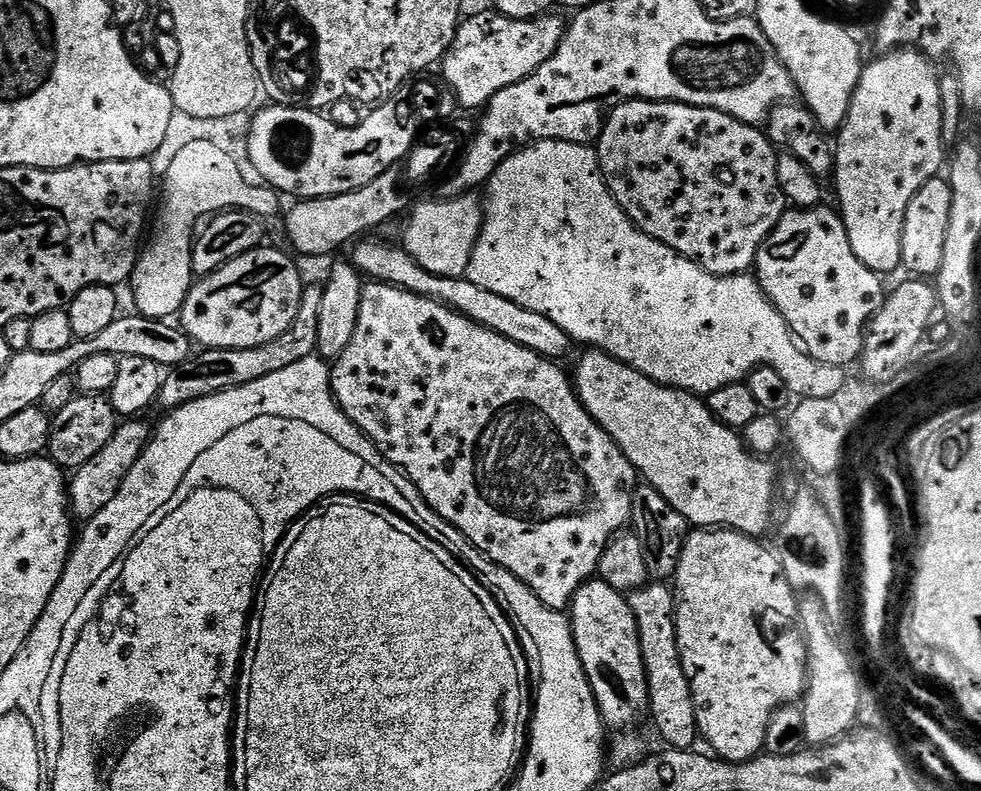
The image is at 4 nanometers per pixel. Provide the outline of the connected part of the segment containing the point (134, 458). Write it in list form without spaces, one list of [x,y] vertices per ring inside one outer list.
[[[144,418],[125,419],[117,423],[116,432],[110,438],[110,442],[106,442],[106,446],[102,446],[102,450],[98,450],[98,454],[94,454],[90,462],[86,462],[81,468],[71,473],[70,512],[77,521],[87,522],[94,519],[104,509],[106,502],[110,502],[110,498],[118,494],[121,482],[134,466],[134,462],[138,462],[149,439],[150,424],[148,428]]]

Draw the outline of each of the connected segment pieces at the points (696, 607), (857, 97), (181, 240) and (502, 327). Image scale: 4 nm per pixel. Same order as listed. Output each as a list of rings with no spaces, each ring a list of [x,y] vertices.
[[[702,528],[689,531],[684,538],[684,549],[676,567],[674,577],[674,595],[676,598],[676,637],[678,638],[678,654],[682,662],[682,670],[690,682],[690,694],[694,698],[694,714],[696,715],[696,731],[701,741],[705,740],[711,751],[721,760],[729,764],[740,764],[744,760],[752,760],[764,752],[766,726],[777,708],[785,704],[796,704],[805,693],[807,678],[807,646],[800,628],[798,592],[786,578],[780,560],[775,551],[768,548],[757,537],[747,536],[741,532],[733,532],[731,528]]]
[[[902,48],[899,50],[888,50],[877,60],[868,60],[864,65],[864,72],[860,76],[858,86],[852,95],[850,110],[844,119],[844,125],[840,127],[838,139],[834,144],[834,177],[836,176],[836,196],[840,199],[838,211],[844,217],[846,234],[850,238],[850,246],[854,254],[858,254],[858,262],[862,262],[866,267],[877,274],[892,272],[895,268],[901,267],[900,259],[902,258],[902,226],[906,218],[906,206],[910,206],[910,198],[918,194],[918,190],[928,180],[935,180],[941,175],[940,167],[945,167],[946,149],[942,142],[942,101],[939,98],[940,76],[935,72],[933,61],[925,56],[923,52],[917,52],[911,48]]]
[[[192,140],[173,154],[164,172],[164,201],[160,204],[156,229],[152,237],[151,232],[147,237],[136,261],[136,269],[130,277],[132,300],[136,303],[135,311],[139,315],[164,320],[175,317],[183,308],[194,283],[192,246],[196,220],[203,221],[236,209],[251,212],[257,218],[265,218],[279,210],[281,197],[276,189],[256,184],[251,184],[244,177],[234,157],[212,140]]]
[[[360,238],[351,245],[351,264],[356,271],[363,274],[369,281],[382,284],[393,284],[395,288],[401,288],[407,292],[413,292],[419,296],[429,296],[447,308],[453,308],[466,318],[470,318],[478,326],[486,330],[494,330],[502,334],[502,338],[510,338],[510,342],[518,342],[518,346],[526,346],[526,350],[534,350],[540,356],[545,356],[550,361],[563,361],[567,354],[570,341],[566,330],[550,322],[543,314],[534,314],[534,310],[526,310],[526,306],[518,306],[518,302],[510,302],[510,298],[498,298],[490,290],[482,290],[482,286],[474,286],[464,276],[446,278],[430,274],[415,258],[404,249],[403,246],[396,248],[392,244],[379,244],[376,240]]]

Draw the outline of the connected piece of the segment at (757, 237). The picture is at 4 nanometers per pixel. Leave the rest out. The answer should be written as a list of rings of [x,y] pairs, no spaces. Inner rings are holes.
[[[626,100],[617,103],[607,113],[600,130],[600,138],[595,141],[594,151],[596,160],[600,163],[600,176],[604,179],[604,184],[618,202],[620,209],[628,215],[632,225],[650,238],[670,246],[670,250],[682,254],[687,260],[715,276],[738,276],[747,273],[755,265],[756,251],[762,246],[764,239],[772,233],[774,226],[778,226],[786,211],[786,201],[778,186],[776,145],[759,127],[743,124],[738,118],[722,114],[713,108],[699,108],[693,104],[678,104],[667,100]]]

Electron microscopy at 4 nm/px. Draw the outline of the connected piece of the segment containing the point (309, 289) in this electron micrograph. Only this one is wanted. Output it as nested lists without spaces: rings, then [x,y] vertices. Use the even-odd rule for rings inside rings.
[[[321,285],[307,286],[298,306],[298,314],[294,318],[290,330],[286,330],[286,334],[278,334],[278,338],[270,338],[270,342],[253,348],[209,348],[200,350],[200,353],[197,351],[195,354],[190,355],[187,360],[182,361],[176,367],[169,367],[163,373],[160,382],[159,407],[164,407],[164,410],[181,408],[198,398],[206,398],[219,392],[234,390],[238,386],[246,386],[250,382],[258,382],[258,378],[266,378],[266,374],[274,374],[276,371],[284,369],[285,366],[291,366],[293,362],[302,362],[302,358],[310,358],[316,352],[316,343],[318,342],[318,306],[321,303]]]

